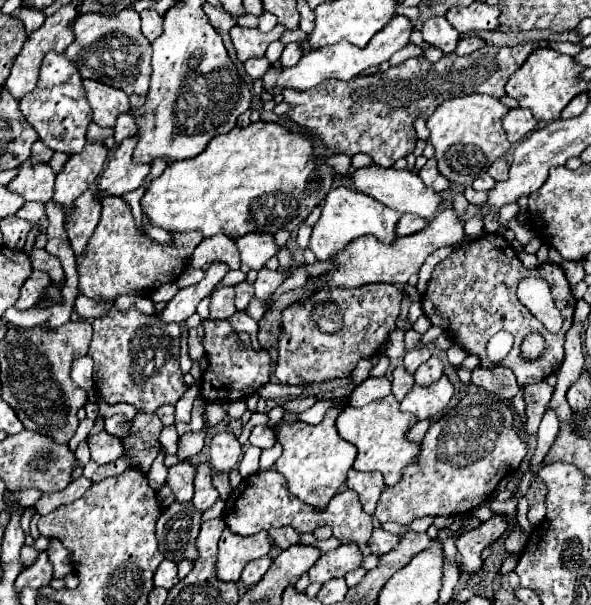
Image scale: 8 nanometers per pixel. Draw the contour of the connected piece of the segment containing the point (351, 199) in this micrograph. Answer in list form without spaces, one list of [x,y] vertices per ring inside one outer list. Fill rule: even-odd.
[[[337,188],[331,190],[323,202],[323,212],[319,222],[313,226],[313,234],[309,240],[309,250],[313,250],[313,254],[319,260],[329,260],[333,252],[337,252],[339,248],[345,248],[351,240],[365,236],[365,234],[373,234],[377,236],[381,242],[389,244],[391,240],[395,240],[395,224],[399,220],[399,212],[395,212],[393,208],[387,208],[385,204],[379,204],[377,200],[371,200],[371,196],[363,196],[361,192],[355,192],[351,188]]]

